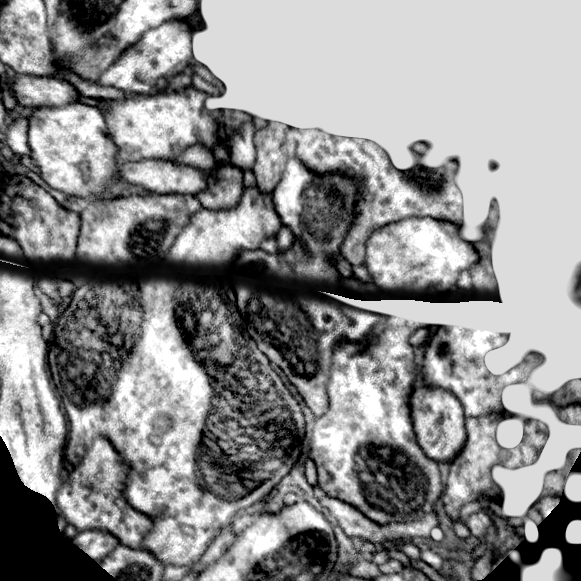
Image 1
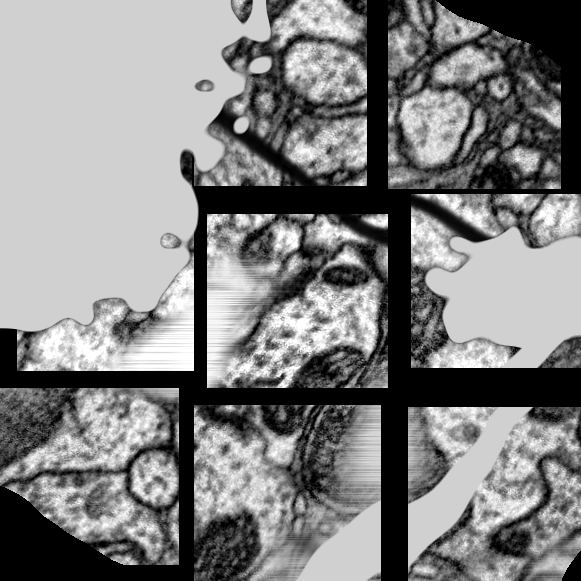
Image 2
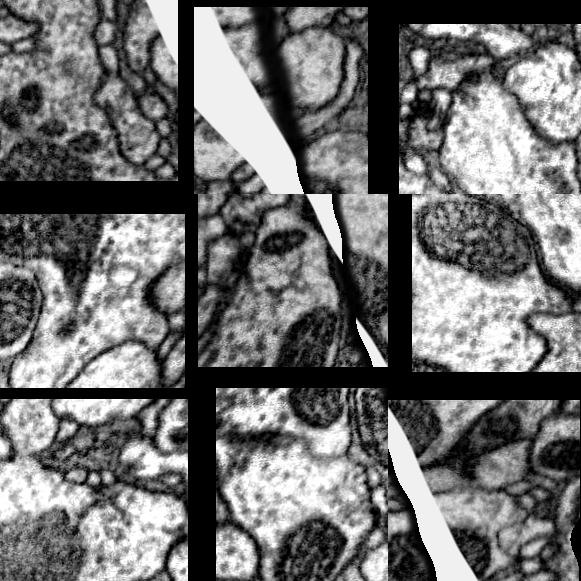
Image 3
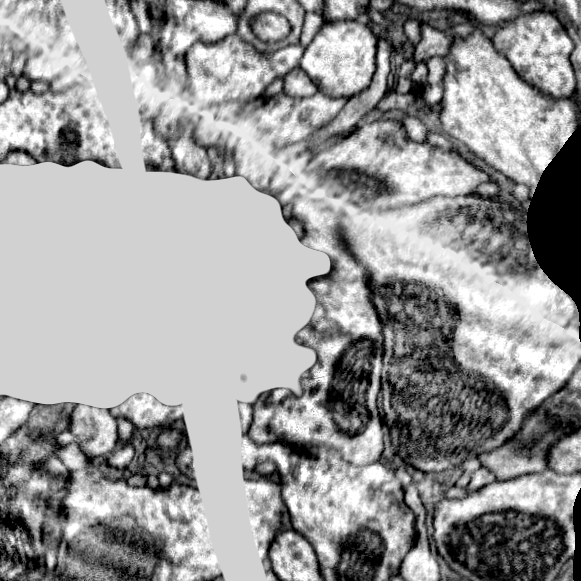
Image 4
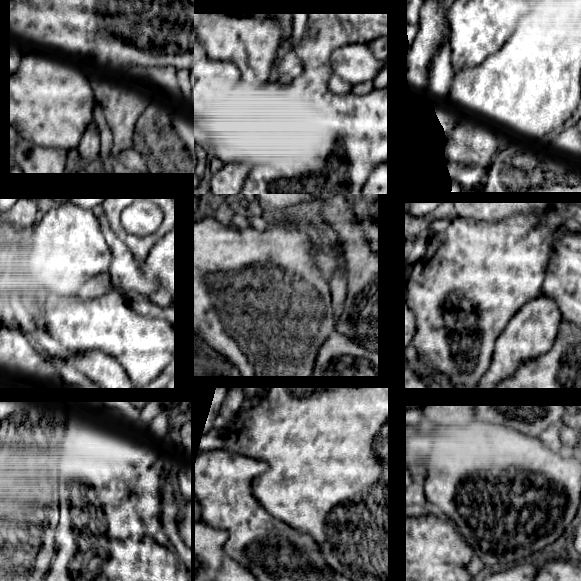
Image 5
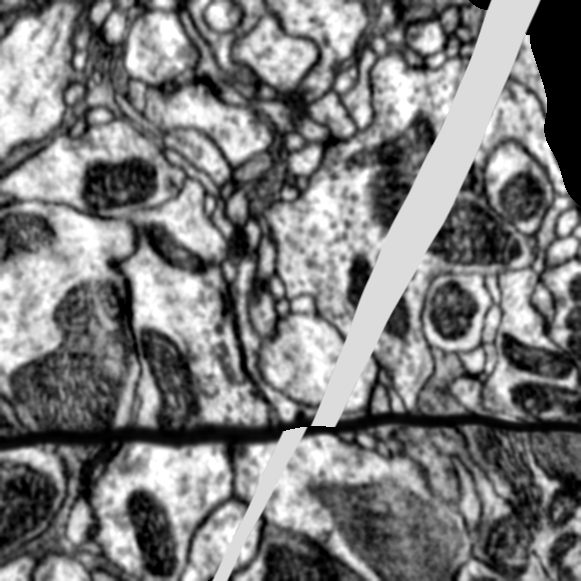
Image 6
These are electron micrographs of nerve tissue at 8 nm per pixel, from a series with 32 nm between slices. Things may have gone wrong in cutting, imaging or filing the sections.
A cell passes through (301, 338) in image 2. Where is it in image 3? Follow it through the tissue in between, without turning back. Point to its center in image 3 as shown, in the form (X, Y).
(275, 352)

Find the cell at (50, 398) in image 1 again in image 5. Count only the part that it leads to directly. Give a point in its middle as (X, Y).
(534, 79)

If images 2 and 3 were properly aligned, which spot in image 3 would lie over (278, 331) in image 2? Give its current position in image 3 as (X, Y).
(238, 317)

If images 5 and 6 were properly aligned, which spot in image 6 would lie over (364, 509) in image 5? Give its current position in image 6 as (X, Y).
(52, 373)

